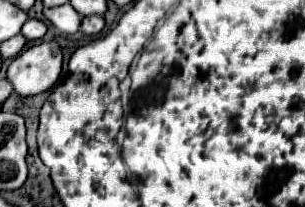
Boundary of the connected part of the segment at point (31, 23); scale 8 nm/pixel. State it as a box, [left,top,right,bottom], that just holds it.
[21,20,47,40]

